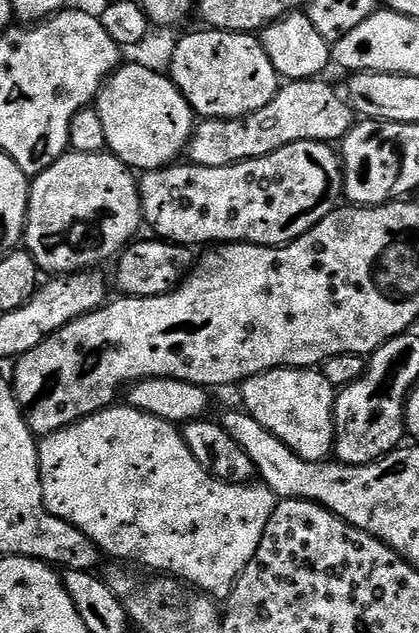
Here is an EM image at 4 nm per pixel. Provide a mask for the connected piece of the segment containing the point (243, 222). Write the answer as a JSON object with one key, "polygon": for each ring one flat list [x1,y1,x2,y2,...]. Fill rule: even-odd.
{"polygon":[[298,142,289,144,269,156,261,156,257,160,245,160,238,162,236,166,226,166,225,168,205,168,194,164,172,164,162,170,148,170,138,179,139,196,143,199,143,216,148,227,152,226,156,230,160,239,168,242,177,242,181,246,198,247,198,242,215,242,211,244,226,244,228,242,248,242,258,246,287,246,293,240,305,236,325,216,332,214,344,201,343,191,343,163,341,154,334,145,326,142]]}

